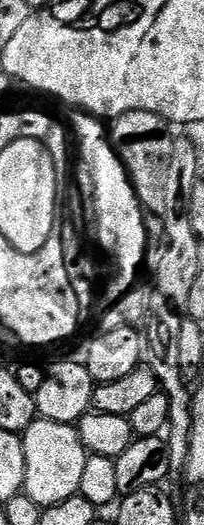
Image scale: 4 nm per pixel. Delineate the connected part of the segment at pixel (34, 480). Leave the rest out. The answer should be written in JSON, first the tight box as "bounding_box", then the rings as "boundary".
{"bounding_box":[22,418,89,508],"boundary":[[[40,418],[27,426],[22,435],[22,441],[24,443],[24,455],[26,456],[23,493],[28,494],[30,500],[34,500],[34,504],[38,504],[42,508],[53,506],[62,500],[74,497],[80,492],[82,471],[86,468],[89,453],[85,450],[80,439],[80,431],[75,425],[67,422],[51,422],[45,418]]]}

